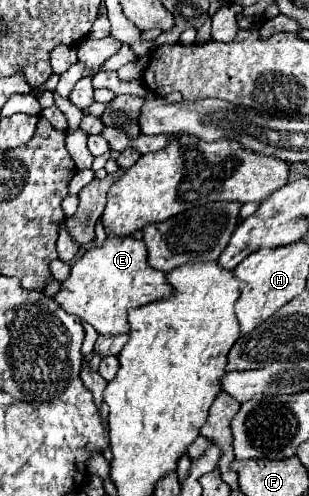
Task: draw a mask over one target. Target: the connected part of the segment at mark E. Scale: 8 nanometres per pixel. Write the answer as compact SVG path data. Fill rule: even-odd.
M107 235L103 247L87 249L85 255L71 265L71 277L61 283L61 291L55 301L67 313L77 315L93 325L99 335L121 335L129 331L129 309L143 307L151 301L169 299L171 291L173 287L167 281L167 273L149 265L147 247L143 241L133 237L117 239Z

